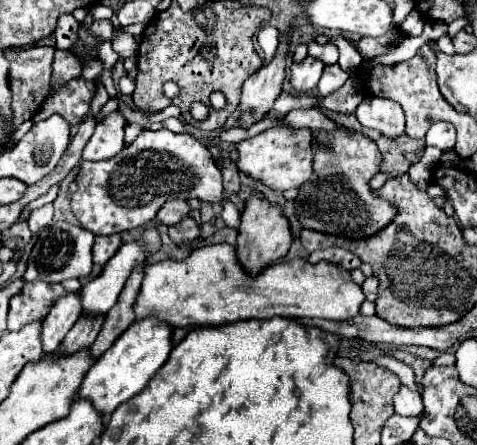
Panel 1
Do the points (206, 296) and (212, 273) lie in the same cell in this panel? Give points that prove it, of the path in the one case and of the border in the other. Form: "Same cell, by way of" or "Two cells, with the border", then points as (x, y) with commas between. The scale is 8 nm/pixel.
Same cell, by way of (201, 283)

